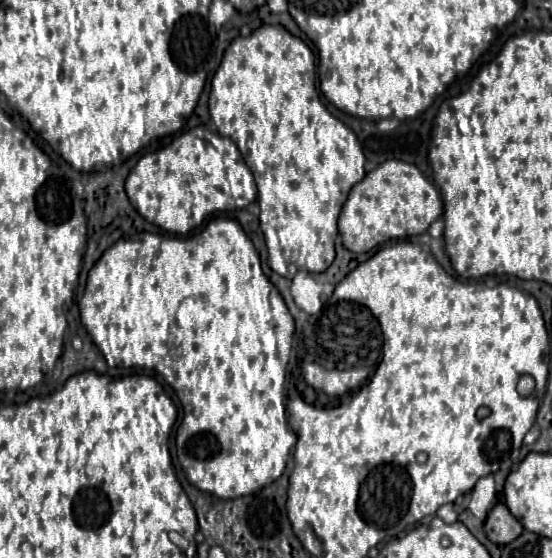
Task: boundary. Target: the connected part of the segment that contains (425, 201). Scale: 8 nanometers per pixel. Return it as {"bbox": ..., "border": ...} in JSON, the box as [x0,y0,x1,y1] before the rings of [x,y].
{"bbox":[338,160,444,252],"border":[[[388,160],[376,170],[368,172],[362,182],[358,182],[348,200],[342,206],[338,220],[338,230],[342,244],[350,252],[370,252],[372,248],[406,236],[424,234],[432,222],[436,222],[444,212],[440,192],[422,176],[422,172],[408,162]]]}

